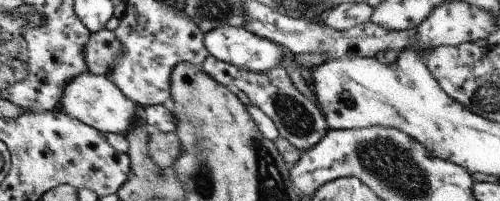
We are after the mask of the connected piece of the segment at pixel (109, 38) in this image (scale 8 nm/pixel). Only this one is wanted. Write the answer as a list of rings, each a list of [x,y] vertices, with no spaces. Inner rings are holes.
[[[112,30],[90,34],[83,53],[88,73],[106,76],[122,53],[123,45]]]

